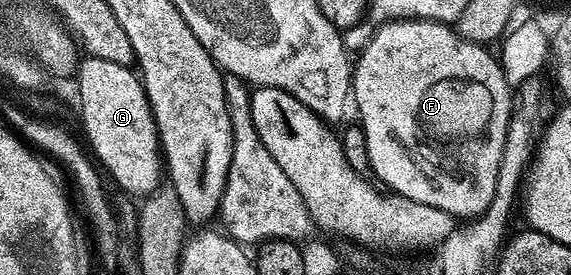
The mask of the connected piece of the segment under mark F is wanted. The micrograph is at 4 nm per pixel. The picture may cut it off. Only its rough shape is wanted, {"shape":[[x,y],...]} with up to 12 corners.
{"shape":[[384,22],[351,91],[367,164],[456,219],[489,207],[513,108],[491,51]]}

